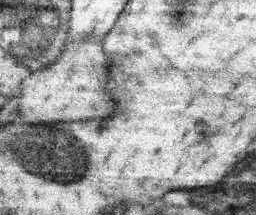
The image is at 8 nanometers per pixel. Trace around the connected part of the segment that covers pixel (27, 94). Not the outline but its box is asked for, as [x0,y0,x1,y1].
[18,40,115,123]

